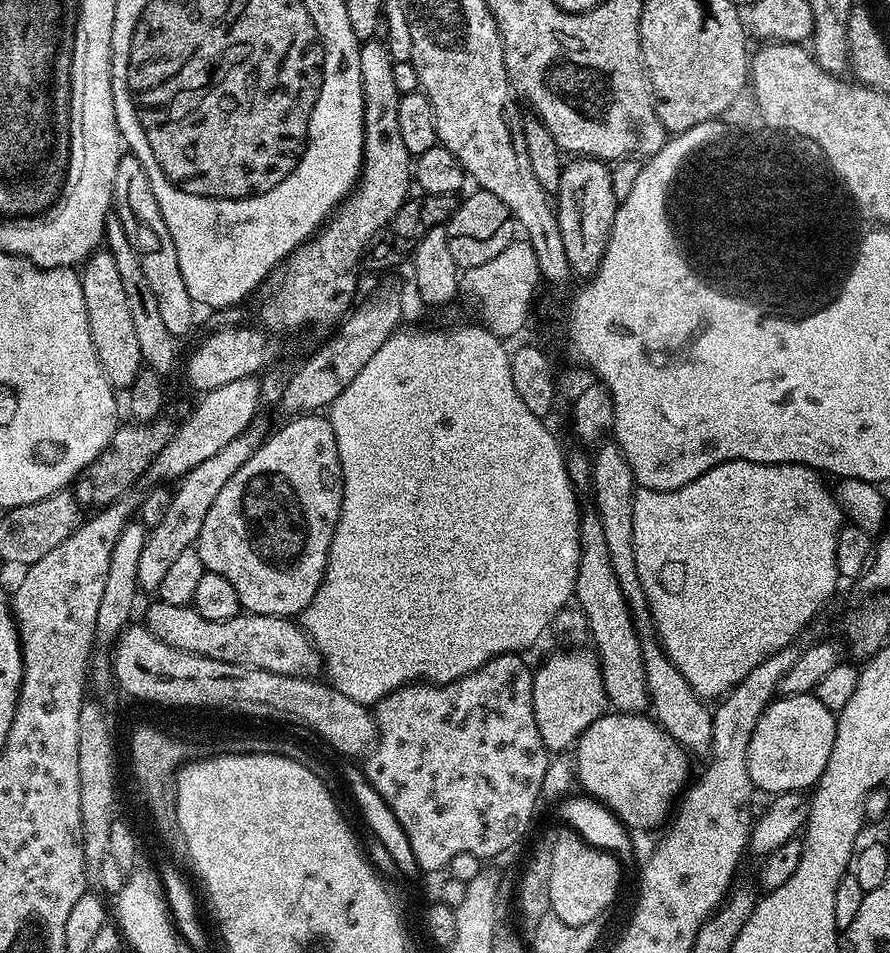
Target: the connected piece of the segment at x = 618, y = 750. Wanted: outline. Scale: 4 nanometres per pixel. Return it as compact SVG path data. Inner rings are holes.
M612 710L600 716L580 735L574 745L574 767L579 787L581 784L585 788L581 789L589 797L599 800L619 817L621 823L632 830L656 828L664 819L669 819L668 811L671 808L673 811L678 797L689 783L688 760L690 761L689 753L685 752L674 738L670 738L670 734L665 732L655 719L631 712Z

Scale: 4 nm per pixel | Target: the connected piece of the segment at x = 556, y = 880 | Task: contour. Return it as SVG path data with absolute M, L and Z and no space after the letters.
M564 830L551 841L551 869L549 880L549 906L551 915L569 924L582 927L592 919L604 916L607 908L620 892L621 861L600 848L590 845L573 830Z

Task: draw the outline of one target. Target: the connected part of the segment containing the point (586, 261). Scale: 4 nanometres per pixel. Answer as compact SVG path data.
M576 156L565 163L562 182L558 182L558 190L554 194L554 207L558 218L558 230L562 230L562 247L566 250L566 258L570 258L573 277L591 278L600 269L606 246L610 242L617 203L614 198L612 169L605 161L595 160L592 156Z

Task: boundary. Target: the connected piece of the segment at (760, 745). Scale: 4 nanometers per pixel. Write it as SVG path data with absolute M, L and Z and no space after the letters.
M798 694L797 696L780 696L768 705L758 718L758 726L754 726L754 734L750 738L748 751L748 773L753 785L764 792L779 794L781 792L804 792L820 781L820 775L826 770L826 762L830 762L830 750L834 750L836 737L836 716L815 694Z

